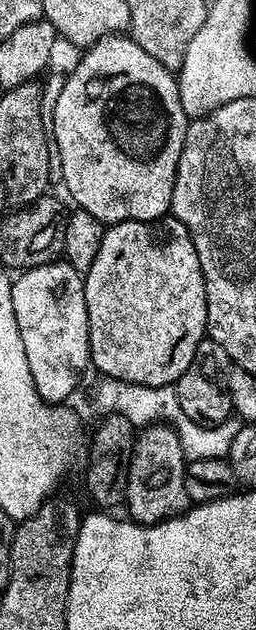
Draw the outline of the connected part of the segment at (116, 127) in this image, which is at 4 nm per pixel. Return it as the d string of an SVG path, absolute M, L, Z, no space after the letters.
M109 36L98 40L94 45L83 51L80 63L67 75L65 87L58 97L58 102L53 105L53 114L50 117L50 134L54 139L54 148L62 158L62 186L68 189L70 197L76 201L75 205L81 210L90 212L90 216L97 218L105 224L117 222L154 222L169 213L172 204L172 189L176 179L178 160L182 156L182 148L186 140L189 118L182 112L180 99L180 84L177 75L168 70L150 52L138 48L138 44L130 36Z

